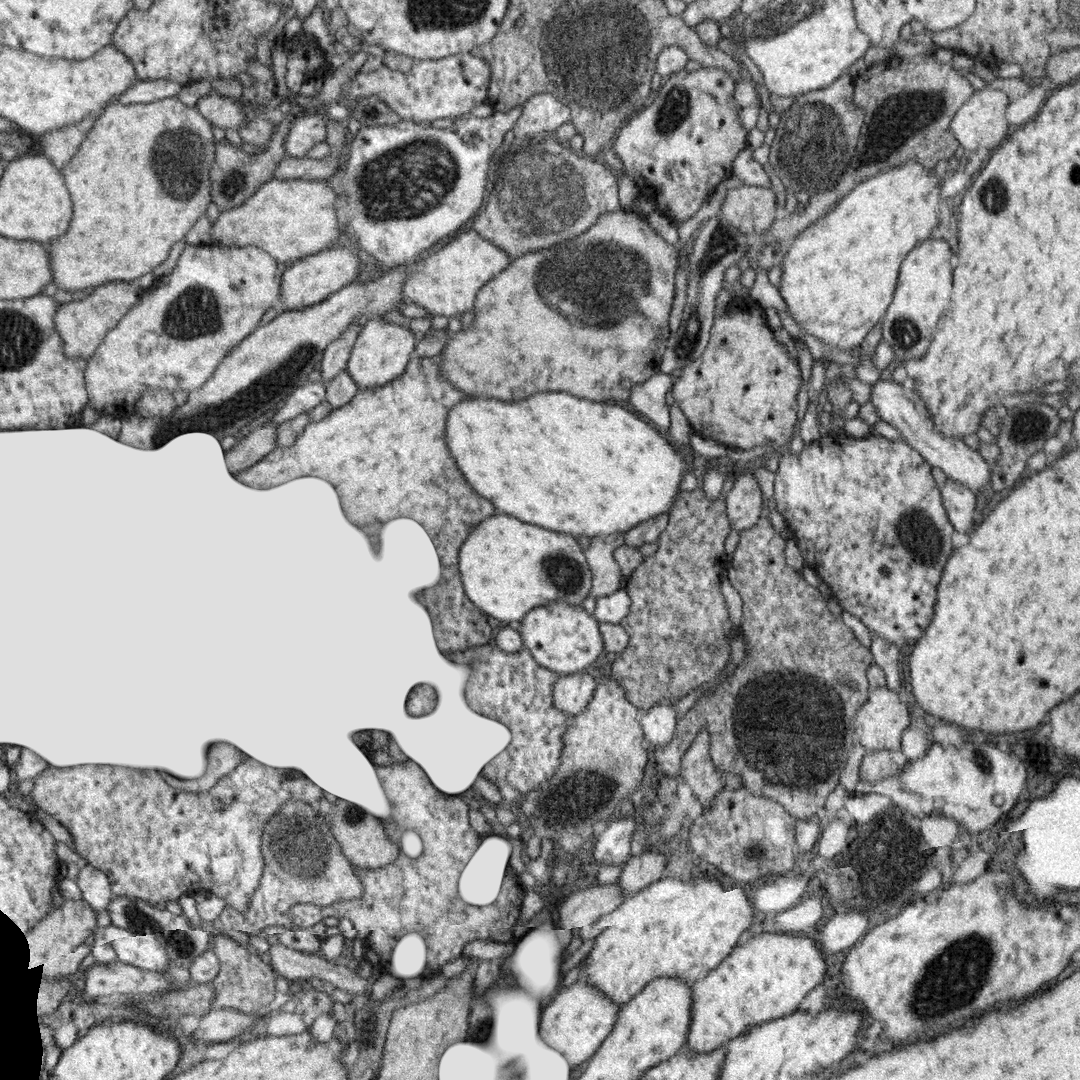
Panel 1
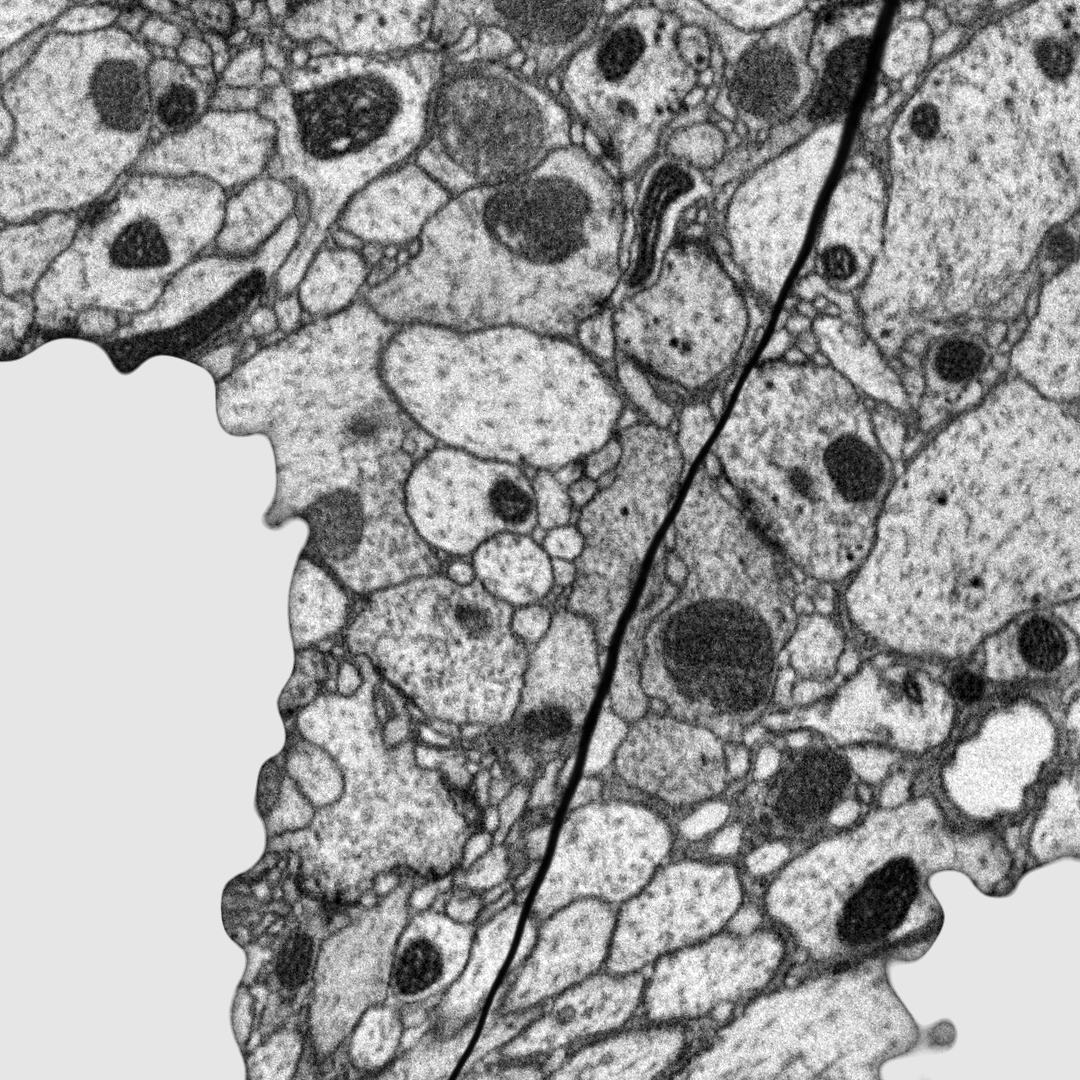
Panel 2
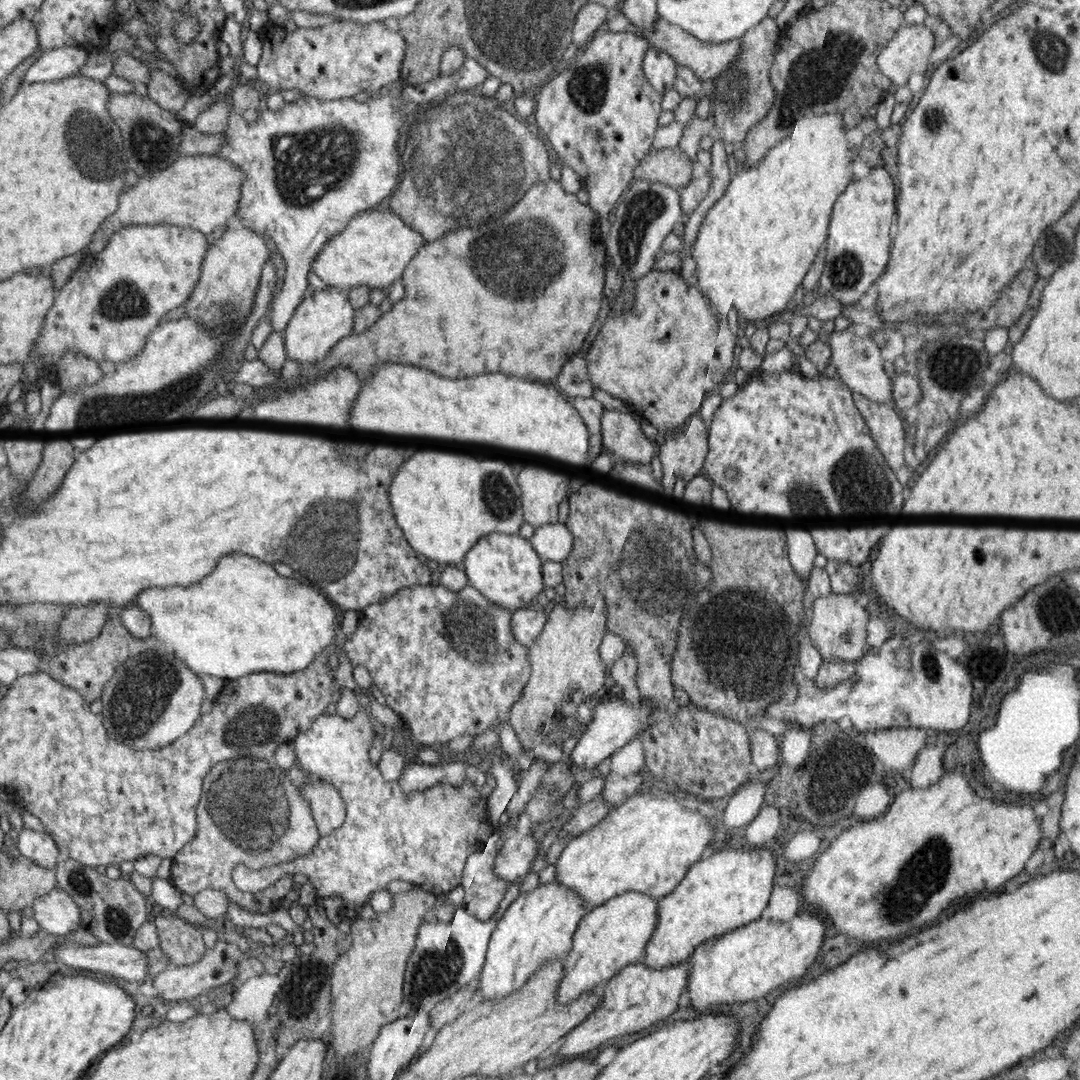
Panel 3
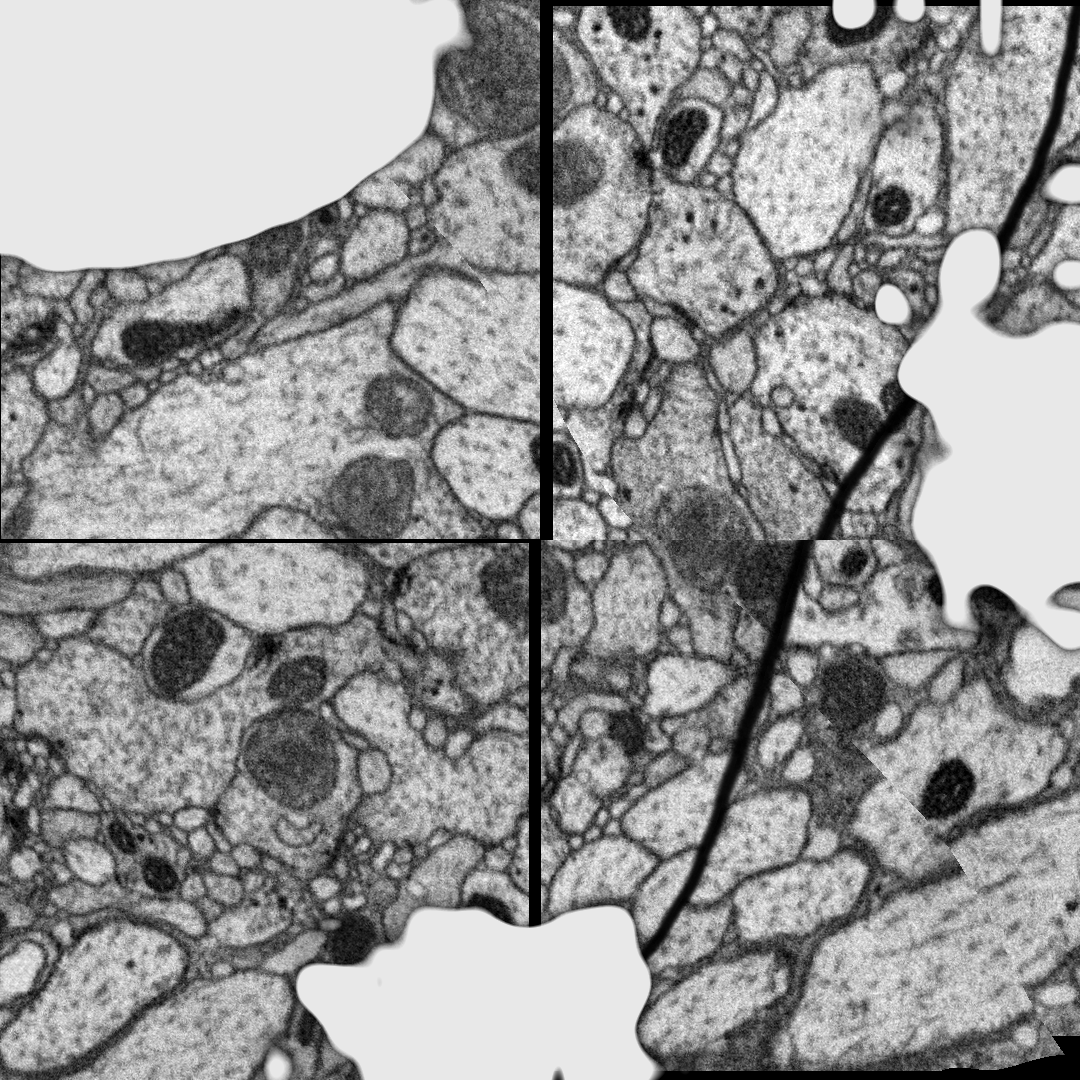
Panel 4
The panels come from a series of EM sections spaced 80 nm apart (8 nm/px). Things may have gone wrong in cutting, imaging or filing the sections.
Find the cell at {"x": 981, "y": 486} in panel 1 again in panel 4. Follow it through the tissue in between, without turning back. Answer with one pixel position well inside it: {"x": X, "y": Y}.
{"x": 907, "y": 286}

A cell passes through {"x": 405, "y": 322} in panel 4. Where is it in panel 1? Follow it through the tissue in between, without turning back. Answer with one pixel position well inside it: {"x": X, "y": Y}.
{"x": 582, "y": 469}

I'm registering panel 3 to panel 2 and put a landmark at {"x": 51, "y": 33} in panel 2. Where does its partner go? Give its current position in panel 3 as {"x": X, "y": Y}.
{"x": 30, "y": 83}

